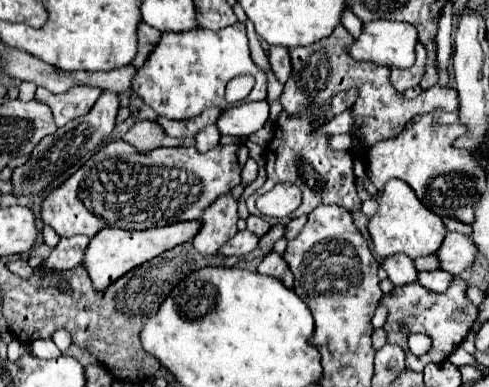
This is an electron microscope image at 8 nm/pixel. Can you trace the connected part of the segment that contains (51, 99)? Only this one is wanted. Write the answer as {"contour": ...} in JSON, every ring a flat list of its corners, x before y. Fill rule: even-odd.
{"contour":[[77,86,69,90,69,94,53,94,45,88,37,88,35,98,39,102,47,102,47,106,53,110,57,126,65,126,69,120,87,114,101,94,103,90,89,86]]}

